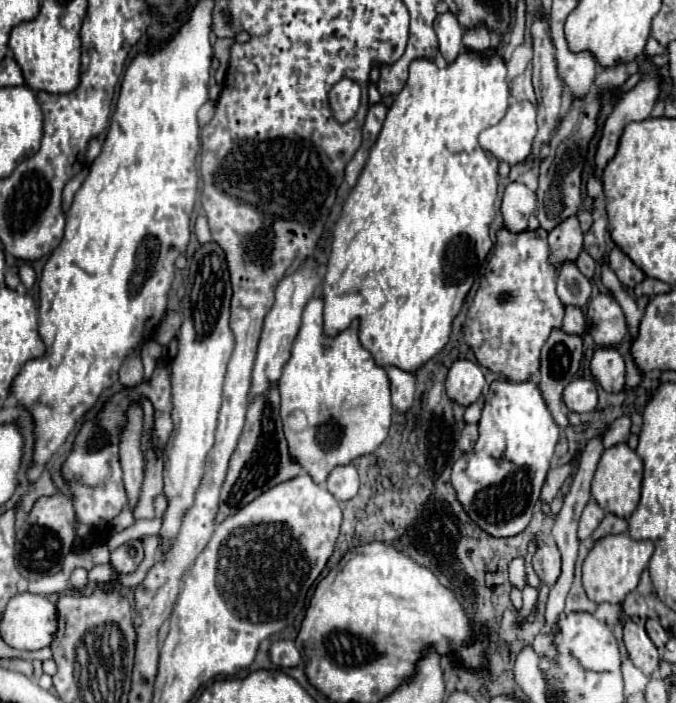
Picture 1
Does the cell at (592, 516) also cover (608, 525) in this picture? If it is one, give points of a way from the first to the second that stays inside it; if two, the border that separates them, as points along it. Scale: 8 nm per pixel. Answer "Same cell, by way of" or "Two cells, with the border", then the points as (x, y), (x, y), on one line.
Two cells, with the border (590, 541), (592, 534), (600, 525), (600, 522), (602, 522), (602, 520), (607, 516), (607, 513)

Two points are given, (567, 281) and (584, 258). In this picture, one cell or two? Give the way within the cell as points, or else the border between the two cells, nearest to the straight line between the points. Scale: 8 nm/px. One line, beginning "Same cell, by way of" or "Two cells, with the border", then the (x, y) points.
Two cells, with the border (575, 263), (575, 265), (578, 267), (578, 270), (580, 270), (580, 272), (582, 272), (582, 274), (584, 274), (586, 278), (592, 280)

